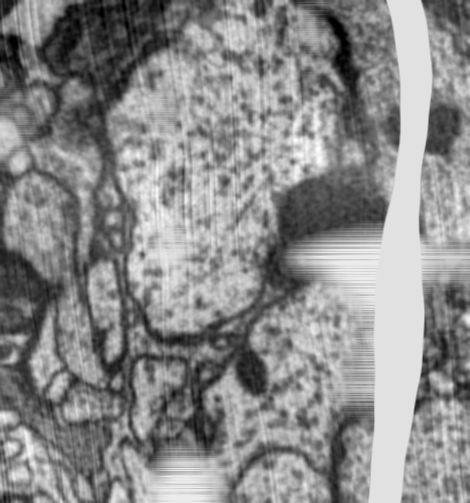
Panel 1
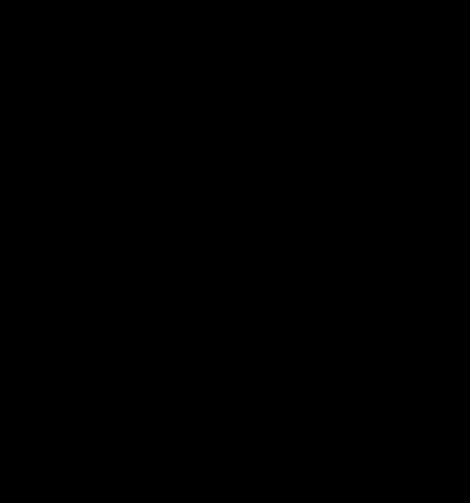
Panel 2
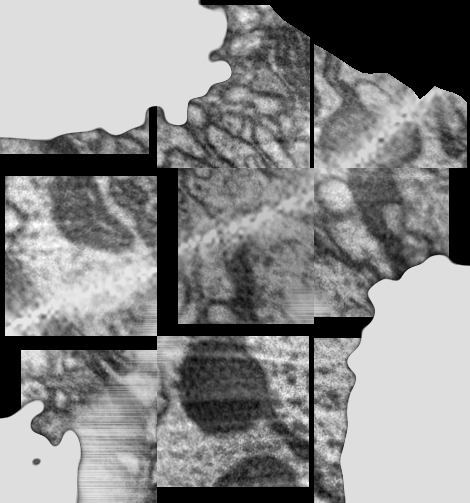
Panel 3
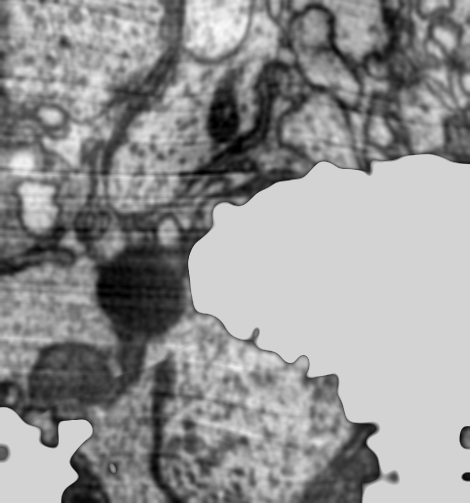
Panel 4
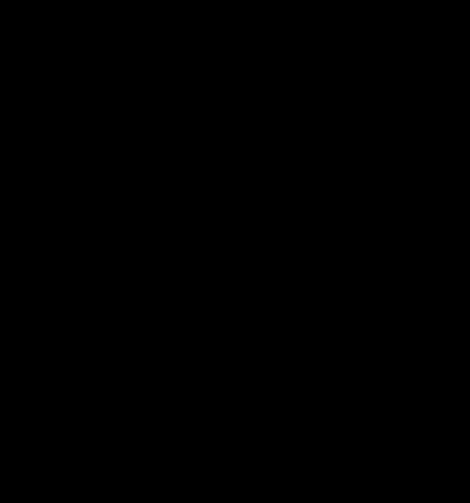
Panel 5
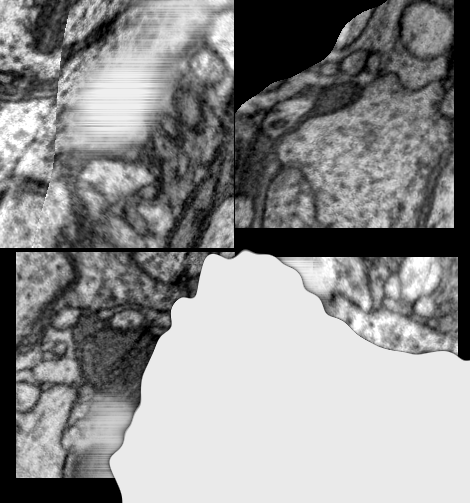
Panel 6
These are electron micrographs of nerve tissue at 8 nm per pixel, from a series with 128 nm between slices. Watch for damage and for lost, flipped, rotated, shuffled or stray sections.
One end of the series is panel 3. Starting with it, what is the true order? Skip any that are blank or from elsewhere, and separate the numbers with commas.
3, 4, 1, 6

